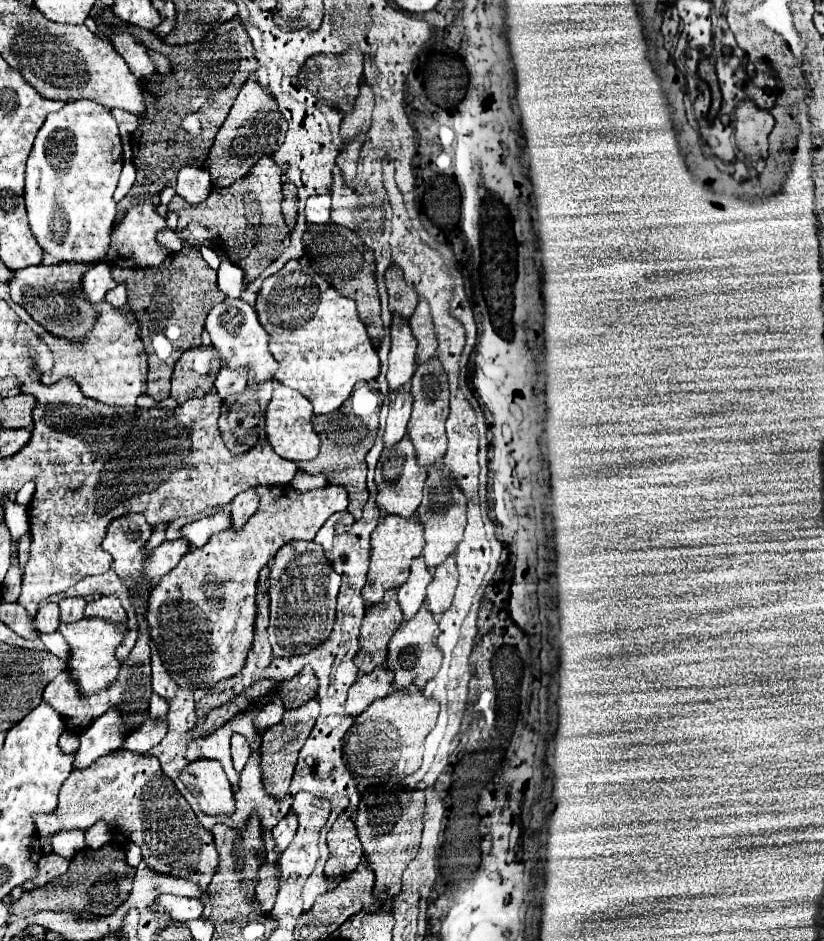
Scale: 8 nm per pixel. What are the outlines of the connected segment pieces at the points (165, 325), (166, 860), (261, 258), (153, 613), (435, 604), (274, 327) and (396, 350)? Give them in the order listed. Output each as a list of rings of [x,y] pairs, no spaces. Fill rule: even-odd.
[[[184,247],[178,253],[170,253],[160,265],[144,267],[144,269],[122,269],[112,267],[112,277],[116,281],[124,281],[128,289],[128,305],[136,313],[140,325],[140,339],[148,353],[148,389],[146,393],[156,401],[162,401],[170,395],[170,379],[176,361],[194,345],[200,345],[200,335],[204,331],[204,321],[208,311],[224,299],[220,289],[216,287],[216,271],[208,267],[196,247]],[[158,337],[168,339],[170,353],[160,353],[154,349],[154,341]]]
[[[116,749],[100,757],[88,769],[74,769],[60,789],[56,811],[36,815],[36,829],[40,841],[50,851],[56,833],[70,829],[86,831],[96,821],[106,821],[110,831],[118,831],[136,843],[150,869],[188,877],[198,883],[202,891],[206,889],[218,863],[212,833],[200,827],[194,811],[176,789],[174,781],[162,773],[154,755]]]
[[[262,157],[246,179],[240,179],[224,189],[214,189],[206,201],[188,205],[180,195],[174,195],[168,203],[168,211],[178,215],[178,231],[184,231],[188,223],[198,221],[208,231],[214,231],[222,241],[222,253],[244,269],[244,285],[252,283],[290,243],[290,231],[280,211],[282,199],[282,173],[284,167],[276,165],[270,157]]]
[[[290,485],[286,487],[258,487],[256,489],[258,495],[260,495],[260,507],[258,511],[244,523],[242,529],[226,529],[226,531],[220,531],[220,533],[214,533],[210,537],[210,541],[204,545],[204,547],[194,547],[190,549],[182,559],[180,563],[176,565],[176,569],[168,575],[164,575],[158,585],[154,585],[150,589],[150,595],[148,595],[148,609],[146,609],[146,621],[148,621],[148,627],[150,627],[150,637],[152,637],[152,645],[158,649],[160,653],[160,659],[166,667],[166,671],[170,673],[170,677],[174,679],[176,685],[180,687],[186,687],[186,689],[212,689],[216,683],[228,679],[228,677],[234,677],[236,673],[240,673],[240,669],[244,667],[244,661],[246,661],[246,655],[252,647],[252,635],[254,635],[254,621],[256,621],[256,581],[258,581],[258,571],[276,555],[276,551],[286,545],[288,541],[294,541],[294,539],[304,539],[304,541],[312,541],[318,533],[318,529],[326,523],[326,519],[336,513],[336,511],[344,511],[346,505],[348,505],[348,495],[346,495],[346,489],[340,487],[340,485],[326,485],[324,489],[314,489],[314,491],[306,491],[306,493],[298,493],[294,491]]]
[[[450,555],[442,565],[436,567],[434,579],[426,589],[426,607],[432,615],[442,615],[450,607],[456,585],[458,585],[458,569],[454,555]]]
[[[288,261],[278,273],[264,279],[254,309],[270,335],[272,355],[282,363],[276,379],[300,391],[314,405],[314,413],[336,411],[358,381],[378,377],[378,353],[358,319],[356,303],[342,297],[308,265]]]
[[[394,319],[390,327],[390,355],[388,355],[388,373],[386,381],[392,391],[410,383],[416,369],[416,339],[408,327],[408,321]]]

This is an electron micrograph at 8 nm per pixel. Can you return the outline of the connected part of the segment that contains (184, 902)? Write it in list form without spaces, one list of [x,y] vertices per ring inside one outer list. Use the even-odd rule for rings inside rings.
[[[160,895],[154,905],[158,911],[170,913],[174,921],[186,921],[186,919],[198,919],[202,915],[204,903],[200,899],[188,899],[188,897],[176,897],[176,895]]]

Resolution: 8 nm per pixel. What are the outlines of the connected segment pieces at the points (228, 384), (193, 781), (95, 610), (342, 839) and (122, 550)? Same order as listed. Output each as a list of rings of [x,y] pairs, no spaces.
[[[220,369],[216,375],[216,389],[222,399],[228,397],[240,397],[246,391],[246,373],[244,371],[230,371],[230,369]]]
[[[196,759],[180,773],[182,783],[196,797],[202,813],[218,817],[236,811],[232,785],[218,761]]]
[[[103,596],[101,600],[91,601],[87,603],[84,617],[106,617],[112,621],[124,621],[126,619],[126,611],[120,605],[120,601],[114,596]]]
[[[340,815],[334,821],[334,825],[330,827],[326,843],[328,843],[328,851],[330,851],[330,857],[324,867],[326,877],[340,881],[340,879],[348,877],[350,873],[354,873],[354,869],[362,861],[364,853],[362,853],[362,845],[358,841],[352,819]]]
[[[128,513],[110,521],[102,549],[112,555],[112,569],[124,579],[126,587],[132,589],[136,577],[140,575],[142,563],[148,553],[140,553],[140,547],[150,539],[152,527],[140,513]]]

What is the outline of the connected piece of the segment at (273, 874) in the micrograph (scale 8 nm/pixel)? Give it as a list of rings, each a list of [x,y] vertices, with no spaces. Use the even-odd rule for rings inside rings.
[[[276,865],[260,867],[260,877],[256,881],[256,903],[262,913],[272,911],[278,891],[278,869]]]

